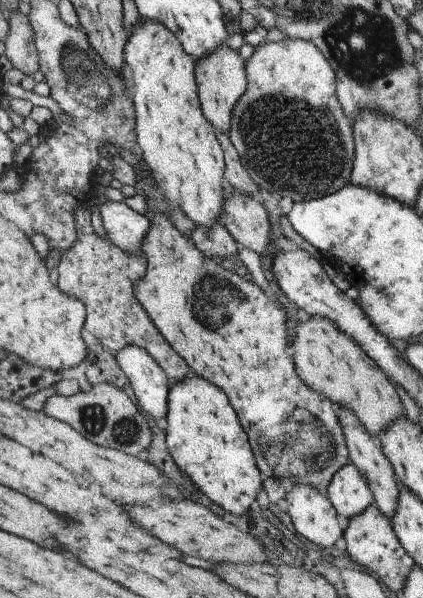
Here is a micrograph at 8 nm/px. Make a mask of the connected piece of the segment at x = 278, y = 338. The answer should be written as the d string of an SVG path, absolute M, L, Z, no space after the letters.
M141 160L139 165L133 189L146 198L146 213L143 216L150 220L150 228L142 242L142 256L147 263L145 274L133 288L136 301L173 352L184 360L190 373L204 378L224 392L247 437L261 479L280 480L286 492L290 492L294 484L324 491L332 476L349 463L348 450L334 405L318 392L306 388L294 371L286 346L287 319L284 310L251 280L244 280L229 268L224 269L219 262L202 256L191 239L182 236L170 223L170 208L162 198L162 192L156 188L156 182Z

